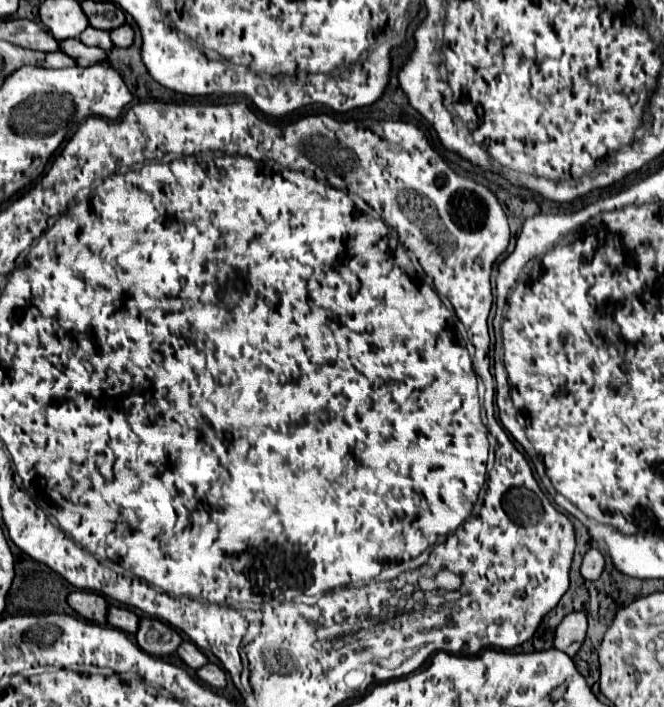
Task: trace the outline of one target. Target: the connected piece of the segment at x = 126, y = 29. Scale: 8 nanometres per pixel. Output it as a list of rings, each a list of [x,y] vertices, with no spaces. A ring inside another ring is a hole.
[[[123,24],[121,28],[111,30],[111,40],[113,40],[113,44],[117,48],[129,48],[133,44],[133,40],[135,40],[135,32],[133,32],[133,28],[129,24]]]

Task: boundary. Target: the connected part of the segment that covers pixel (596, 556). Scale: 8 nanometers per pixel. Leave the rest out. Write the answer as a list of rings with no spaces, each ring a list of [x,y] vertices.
[[[593,546],[593,548],[585,554],[585,558],[583,558],[581,574],[583,574],[583,578],[587,578],[587,580],[597,580],[597,578],[603,574],[603,570],[605,570],[605,558],[603,558],[603,554],[599,552],[599,548]]]

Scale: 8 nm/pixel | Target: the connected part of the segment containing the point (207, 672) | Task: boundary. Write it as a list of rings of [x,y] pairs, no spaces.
[[[207,664],[207,666],[199,668],[199,670],[197,670],[197,676],[199,676],[205,684],[209,684],[211,688],[217,688],[217,690],[225,688],[225,684],[227,684],[225,670],[223,670],[221,666],[217,666],[217,664]]]

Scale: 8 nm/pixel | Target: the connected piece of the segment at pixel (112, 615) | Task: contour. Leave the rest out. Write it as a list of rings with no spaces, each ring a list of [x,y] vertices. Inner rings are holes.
[[[109,606],[109,624],[113,628],[121,628],[123,632],[135,634],[139,628],[139,616],[127,608],[119,606]]]

